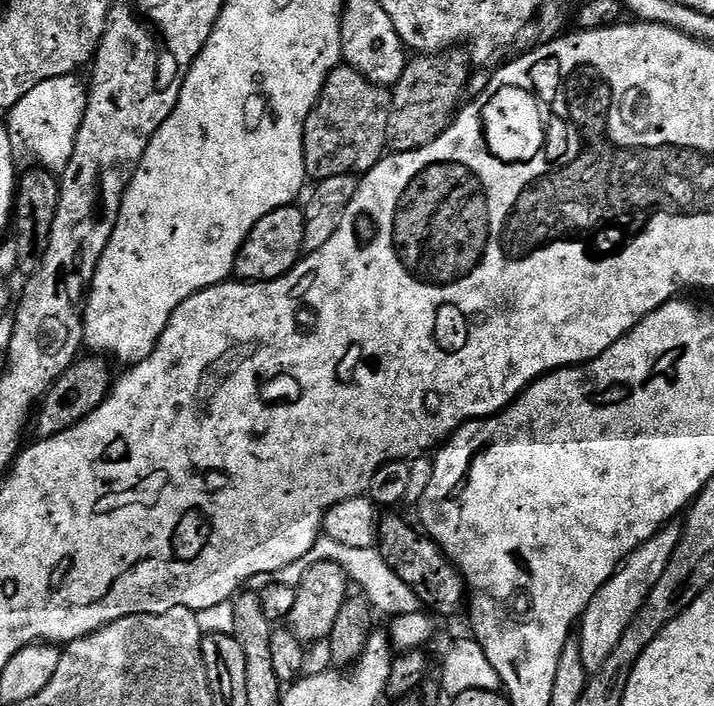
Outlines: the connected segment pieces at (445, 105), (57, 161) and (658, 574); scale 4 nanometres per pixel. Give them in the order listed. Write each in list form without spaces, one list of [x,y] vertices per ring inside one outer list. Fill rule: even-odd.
[[[416,58],[401,75],[394,92],[398,103],[388,119],[387,147],[392,152],[413,152],[434,141],[432,134],[438,124],[449,124],[460,100],[460,80],[467,81],[470,72],[460,68],[456,60],[448,58]],[[460,100],[460,101],[459,101]],[[457,103],[457,104],[456,104]]]
[[[75,75],[50,78],[26,98],[22,98],[13,108],[7,109],[6,123],[9,132],[17,141],[20,140],[36,155],[35,163],[39,167],[53,173],[63,174],[70,158],[74,154],[74,142],[78,138],[78,130],[82,126],[82,118],[88,105],[88,88]]]
[[[679,527],[661,528],[644,545],[633,550],[628,555],[628,559],[616,569],[616,573],[598,590],[598,594],[594,594],[590,606],[586,606],[584,615],[578,621],[578,643],[582,666],[588,674],[596,672],[606,662],[606,658],[614,654],[614,646],[622,642],[622,634],[626,634],[626,626],[630,626],[638,610],[642,610],[642,602],[646,602],[650,590],[654,588],[654,582],[662,578],[662,570],[666,570],[679,541]]]

